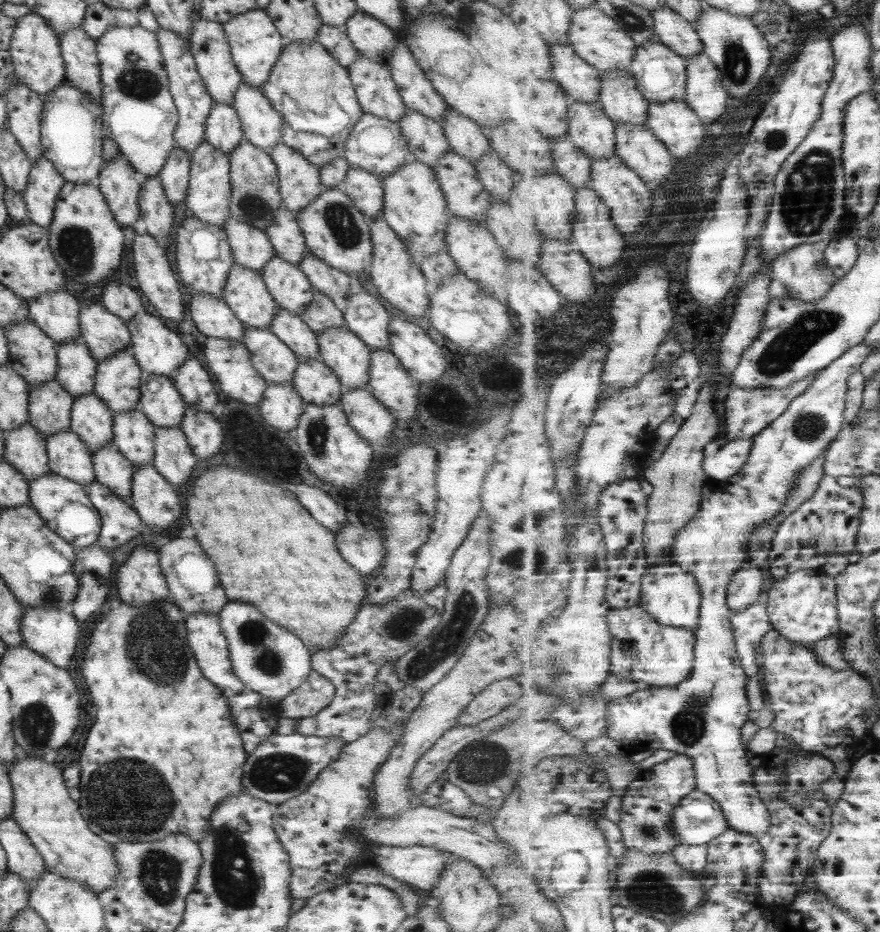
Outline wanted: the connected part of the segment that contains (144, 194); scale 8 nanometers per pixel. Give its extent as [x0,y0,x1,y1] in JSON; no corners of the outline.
[138,175,174,242]

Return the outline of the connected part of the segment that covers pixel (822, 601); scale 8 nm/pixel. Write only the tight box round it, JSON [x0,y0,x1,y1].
[769,567,842,646]

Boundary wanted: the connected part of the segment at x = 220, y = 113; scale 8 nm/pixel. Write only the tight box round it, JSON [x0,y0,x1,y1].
[203,101,243,156]

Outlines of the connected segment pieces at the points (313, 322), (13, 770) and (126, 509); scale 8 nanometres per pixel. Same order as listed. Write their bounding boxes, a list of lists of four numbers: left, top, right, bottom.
[[301,286,345,335],[9,751,120,894],[87,480,145,554]]

